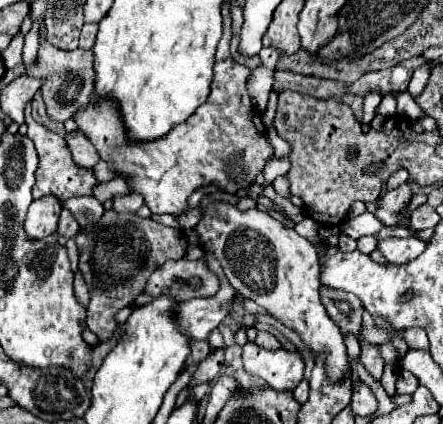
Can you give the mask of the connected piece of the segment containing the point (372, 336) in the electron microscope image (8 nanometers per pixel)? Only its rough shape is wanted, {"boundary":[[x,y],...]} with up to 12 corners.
{"boundary":[[364,310],[362,335],[372,345],[386,343],[390,335],[374,325],[372,315]]}

